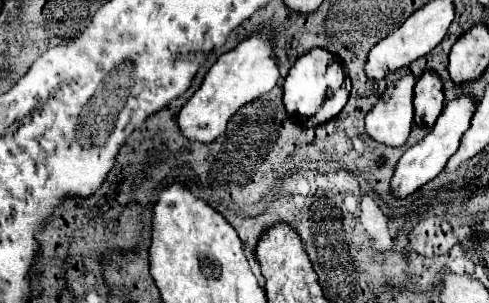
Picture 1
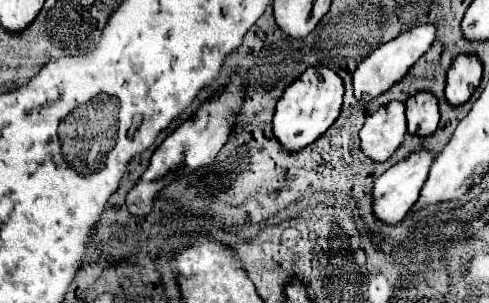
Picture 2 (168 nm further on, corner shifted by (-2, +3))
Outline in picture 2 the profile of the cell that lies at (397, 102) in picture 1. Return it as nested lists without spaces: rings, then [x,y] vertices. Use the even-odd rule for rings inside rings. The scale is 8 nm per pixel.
[[[392,101],[372,113],[360,131],[360,149],[376,163],[390,159],[406,135],[404,103]]]

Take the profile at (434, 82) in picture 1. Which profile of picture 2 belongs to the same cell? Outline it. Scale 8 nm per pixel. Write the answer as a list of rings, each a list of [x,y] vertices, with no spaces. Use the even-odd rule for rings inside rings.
[[[418,93],[406,101],[406,127],[410,135],[428,137],[438,129],[438,99],[432,93]]]

